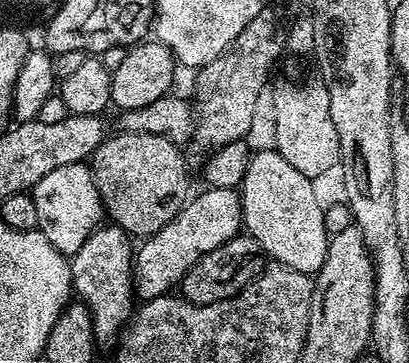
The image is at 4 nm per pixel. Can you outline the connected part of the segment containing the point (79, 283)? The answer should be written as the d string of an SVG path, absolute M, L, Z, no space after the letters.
M102 224L90 233L84 244L80 244L80 252L69 259L73 293L89 308L94 336L99 343L113 343L130 321L136 306L135 251L132 246L130 250L130 242L131 235L119 226Z

